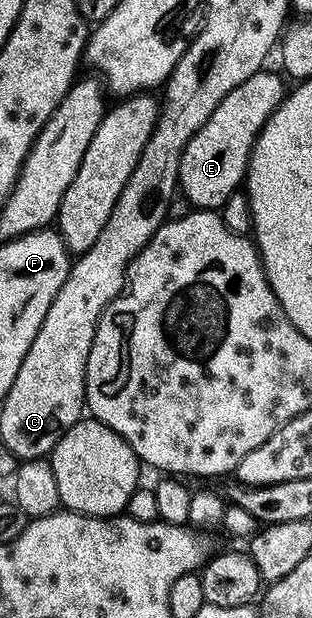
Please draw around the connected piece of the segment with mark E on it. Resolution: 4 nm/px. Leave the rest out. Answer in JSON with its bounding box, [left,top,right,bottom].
[178,71,288,211]

